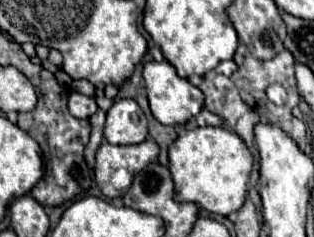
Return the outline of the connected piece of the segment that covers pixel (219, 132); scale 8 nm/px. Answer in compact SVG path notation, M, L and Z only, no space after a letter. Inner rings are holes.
M222 127L188 129L172 143L168 159L168 169L174 181L174 201L190 201L216 215L230 215L244 205L252 153L236 133Z

